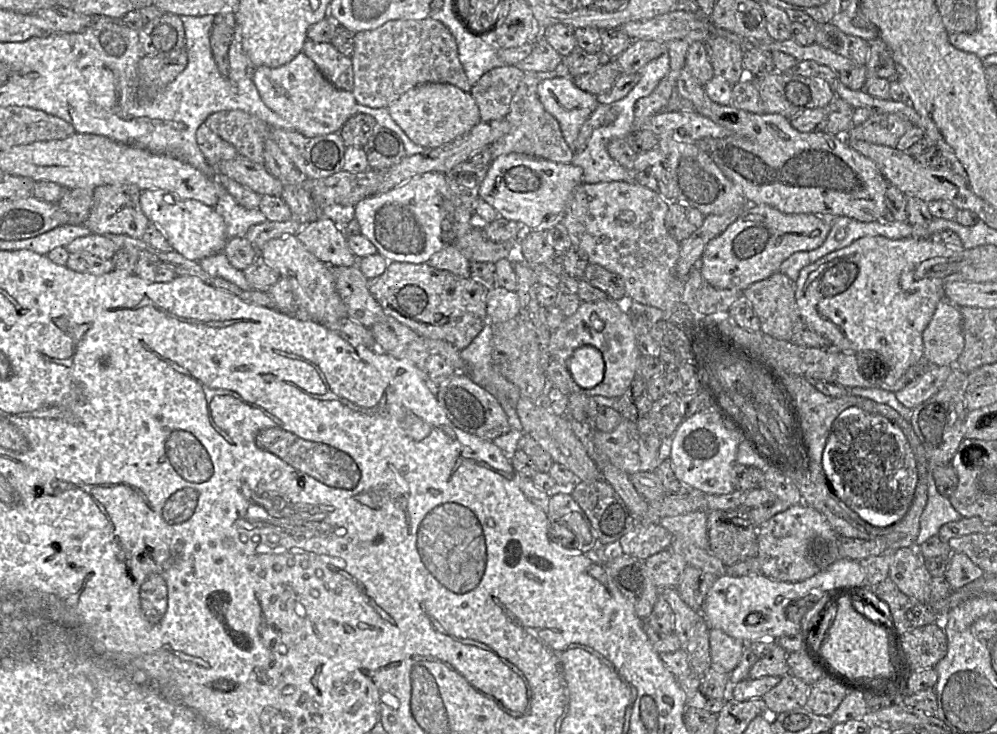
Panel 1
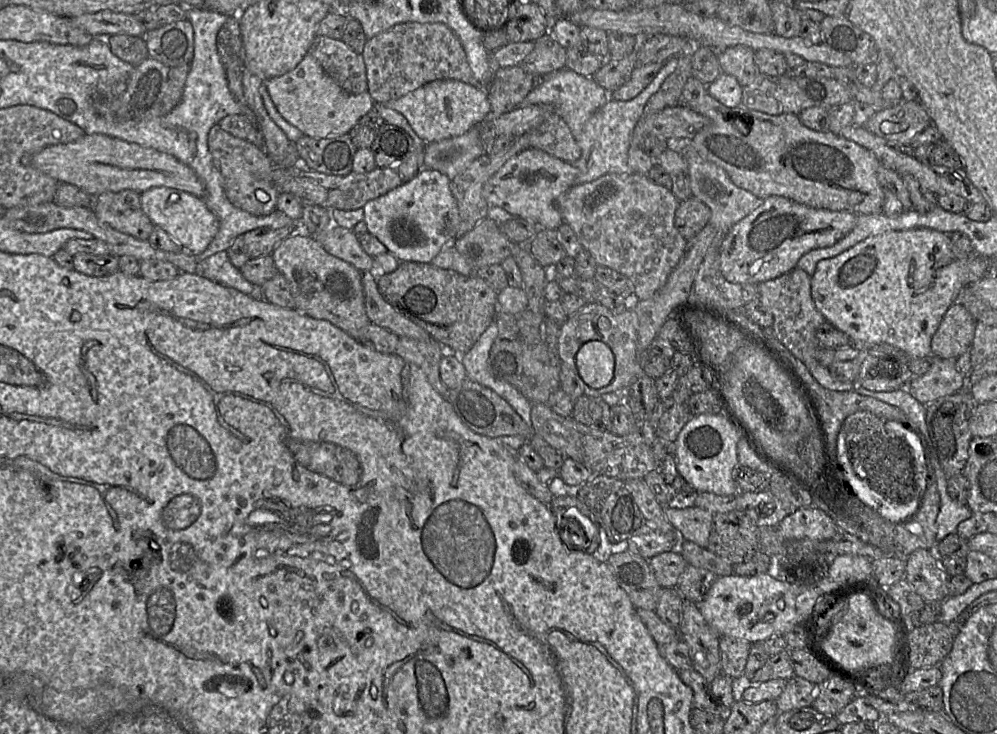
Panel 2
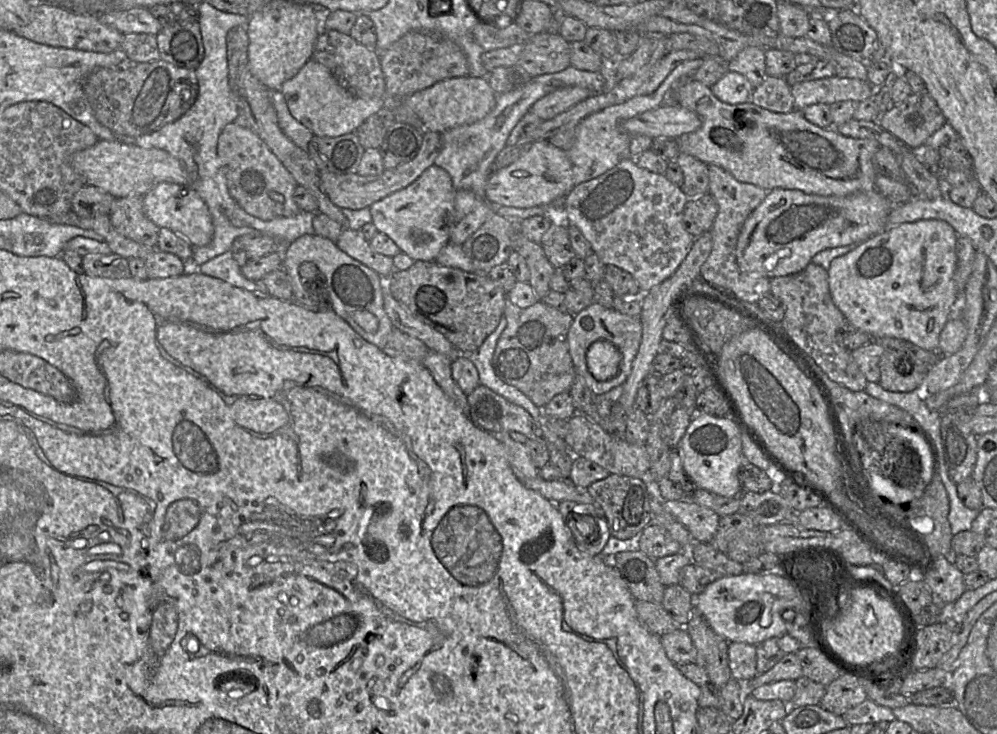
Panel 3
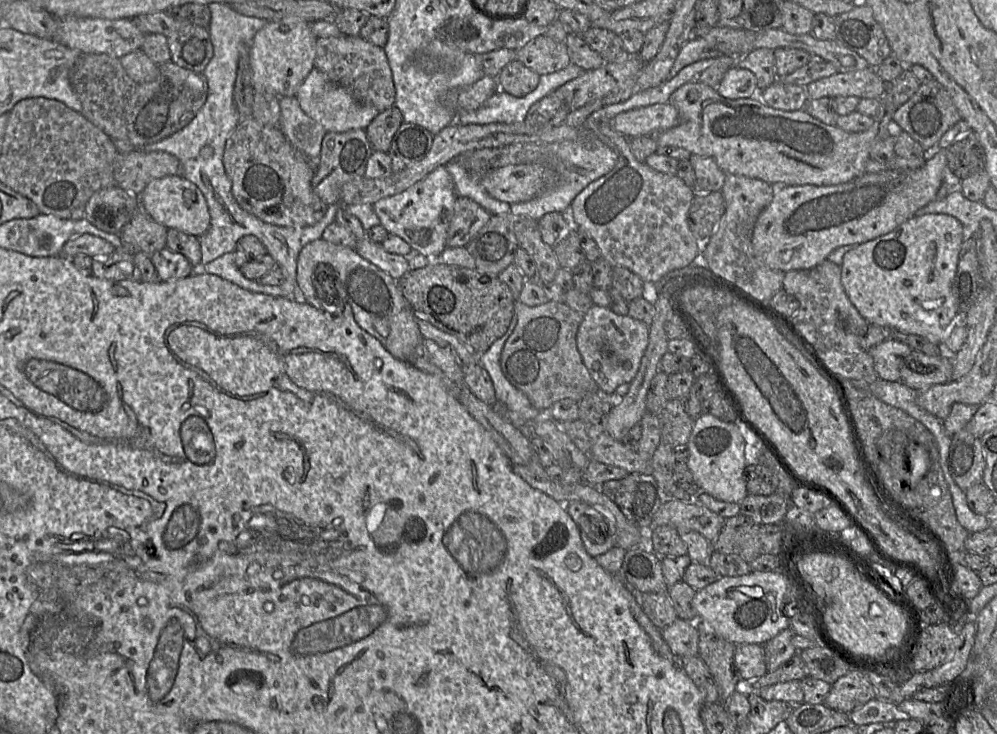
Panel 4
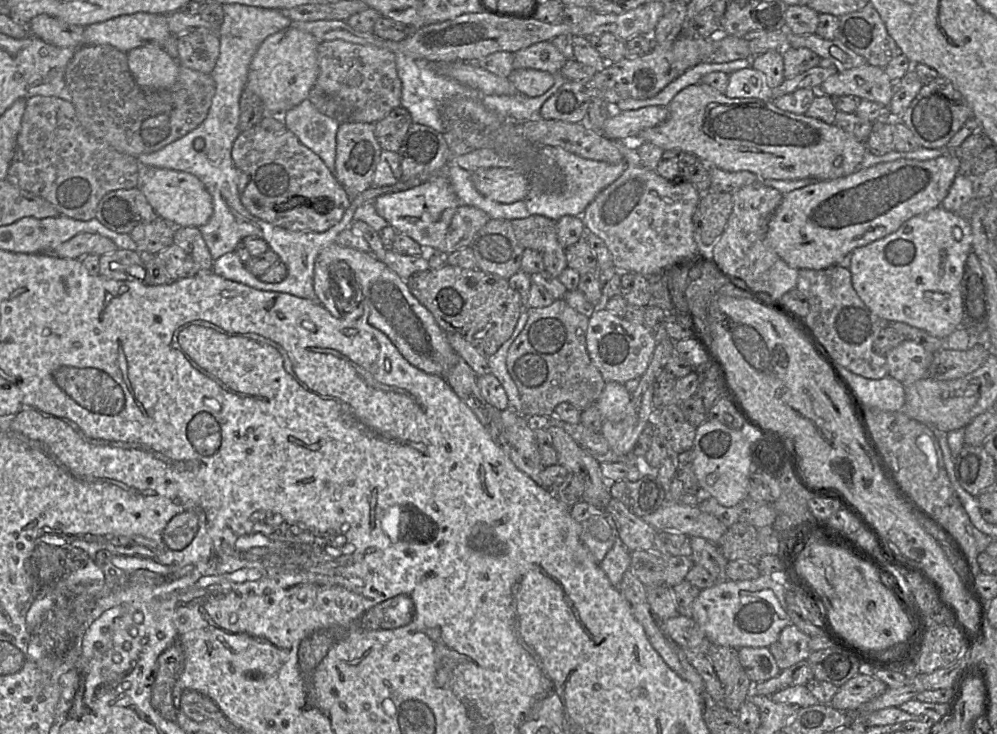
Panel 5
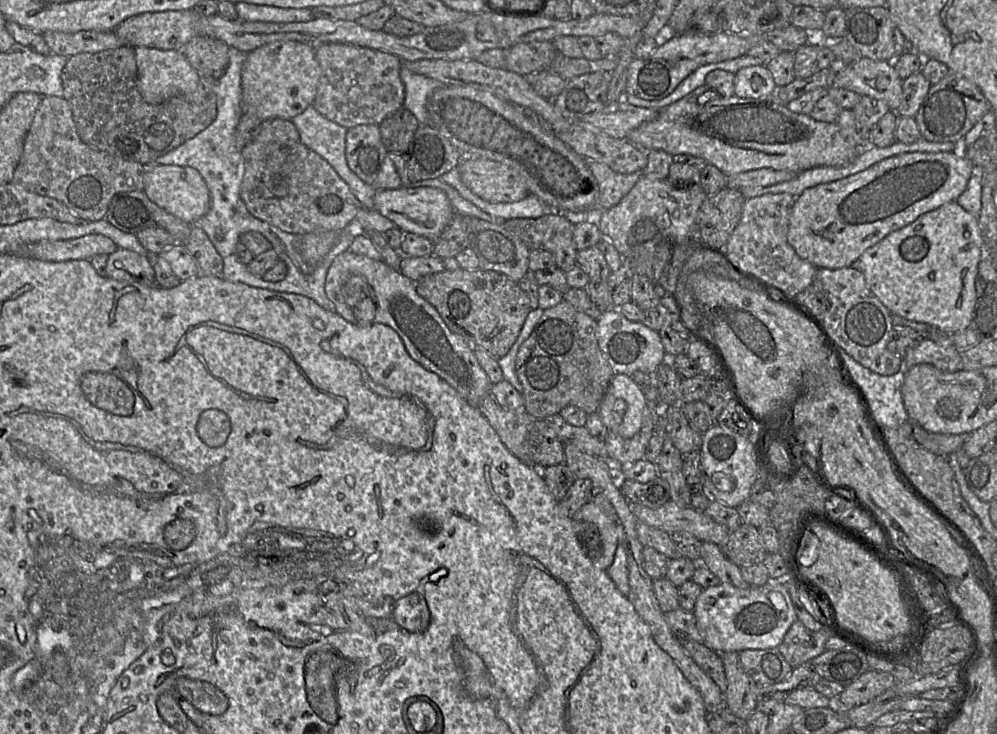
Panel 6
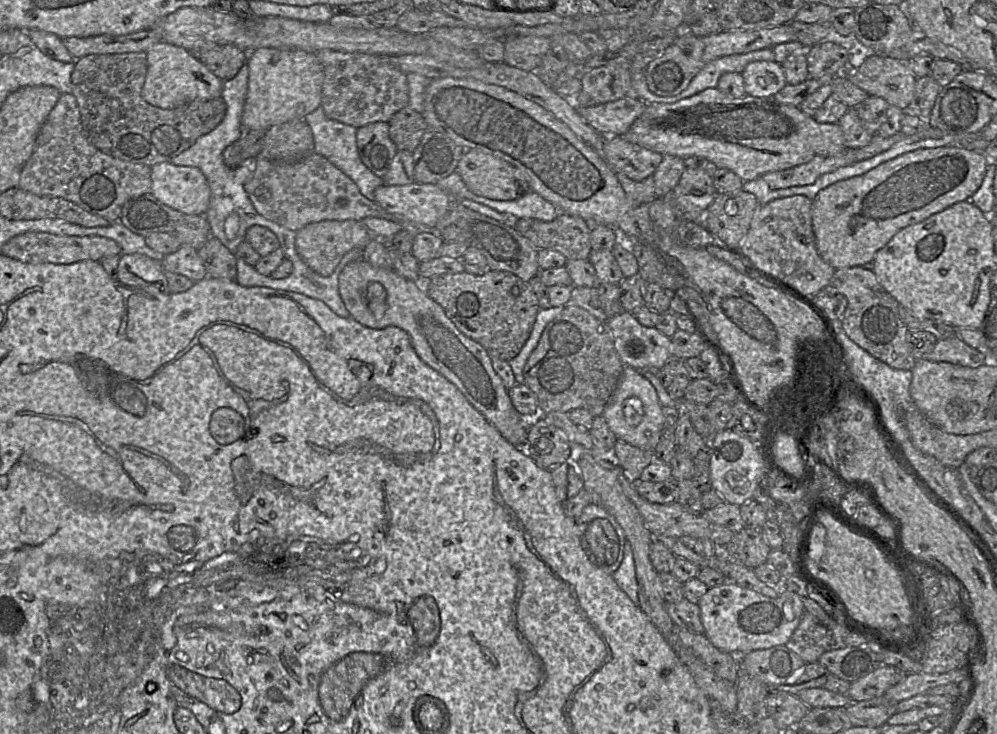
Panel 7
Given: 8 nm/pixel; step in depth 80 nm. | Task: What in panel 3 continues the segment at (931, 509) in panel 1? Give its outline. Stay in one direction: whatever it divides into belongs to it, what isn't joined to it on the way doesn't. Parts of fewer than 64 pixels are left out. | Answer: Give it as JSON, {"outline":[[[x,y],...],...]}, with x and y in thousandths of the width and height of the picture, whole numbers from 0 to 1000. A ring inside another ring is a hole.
{"outline":[[[942,628],[940,639],[952,678],[951,710],[956,729],[964,723],[973,722],[975,711],[983,695],[975,695],[965,685],[961,677],[960,659],[952,653],[948,635],[944,635]]]}

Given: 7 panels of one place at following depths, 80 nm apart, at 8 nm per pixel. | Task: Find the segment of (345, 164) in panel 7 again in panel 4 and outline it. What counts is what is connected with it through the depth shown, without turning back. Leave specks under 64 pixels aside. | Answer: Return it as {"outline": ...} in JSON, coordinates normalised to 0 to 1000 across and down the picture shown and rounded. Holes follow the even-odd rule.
{"outline":[[[280,132],[279,138],[282,178],[309,218],[319,219],[328,178],[302,149],[296,132]]]}

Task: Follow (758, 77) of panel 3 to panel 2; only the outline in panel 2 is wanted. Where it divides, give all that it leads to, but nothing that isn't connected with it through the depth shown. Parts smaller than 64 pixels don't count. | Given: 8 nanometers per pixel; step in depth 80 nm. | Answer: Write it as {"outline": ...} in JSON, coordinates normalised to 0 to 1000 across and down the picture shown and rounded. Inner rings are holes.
{"outline":[[[733,63],[719,72],[725,101],[739,108],[744,119],[757,110],[762,98],[756,84],[757,69],[749,63]]]}

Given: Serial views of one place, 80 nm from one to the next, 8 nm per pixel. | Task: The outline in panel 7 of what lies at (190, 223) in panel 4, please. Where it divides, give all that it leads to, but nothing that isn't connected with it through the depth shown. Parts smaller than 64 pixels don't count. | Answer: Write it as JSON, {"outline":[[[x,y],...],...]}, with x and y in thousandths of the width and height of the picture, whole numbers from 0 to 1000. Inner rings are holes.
{"outline":[[[171,221],[151,228],[150,263],[169,282],[189,293],[205,293],[212,270],[202,232]]]}

